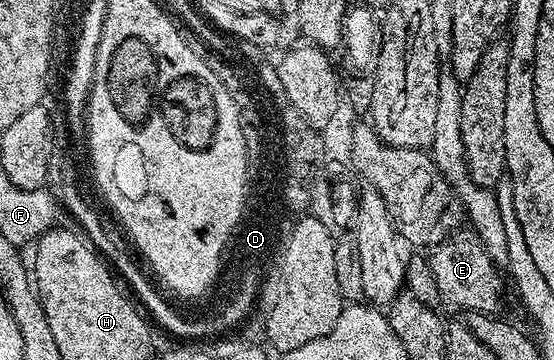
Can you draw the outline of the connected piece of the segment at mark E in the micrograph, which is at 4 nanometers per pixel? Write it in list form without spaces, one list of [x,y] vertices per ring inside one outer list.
[[[456,234],[436,244],[430,249],[429,259],[433,278],[437,278],[437,290],[444,301],[456,304],[471,312],[467,314],[495,314],[503,300],[504,273],[499,273],[500,265],[492,260],[483,248],[483,243],[474,234]]]

